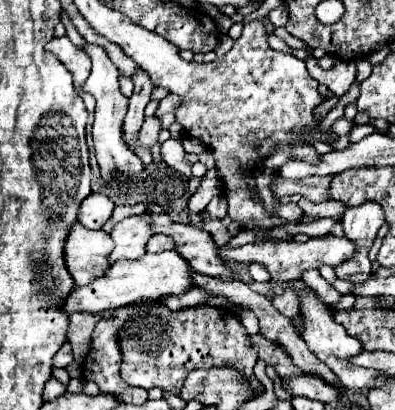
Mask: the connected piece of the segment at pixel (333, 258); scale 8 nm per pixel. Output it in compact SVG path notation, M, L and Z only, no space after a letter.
M324 236L324 238L310 238L308 242L300 244L294 240L284 240L284 242L264 242L264 244L246 244L240 248L228 248L222 246L220 248L220 256L222 260L234 260L234 262L260 262L268 268L272 280L276 282L276 294L280 294L282 290L282 282L284 280L298 280L302 276L302 272L310 270L310 268L318 268L320 264L326 266L338 266L342 264L342 260L350 260L354 256L354 252L358 252L358 246L348 240L346 236L336 238L336 236Z

